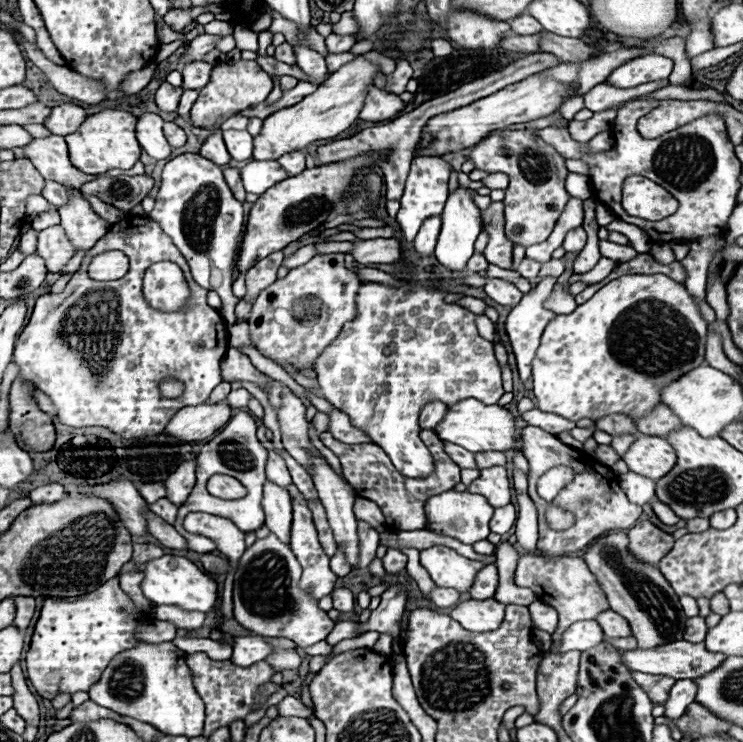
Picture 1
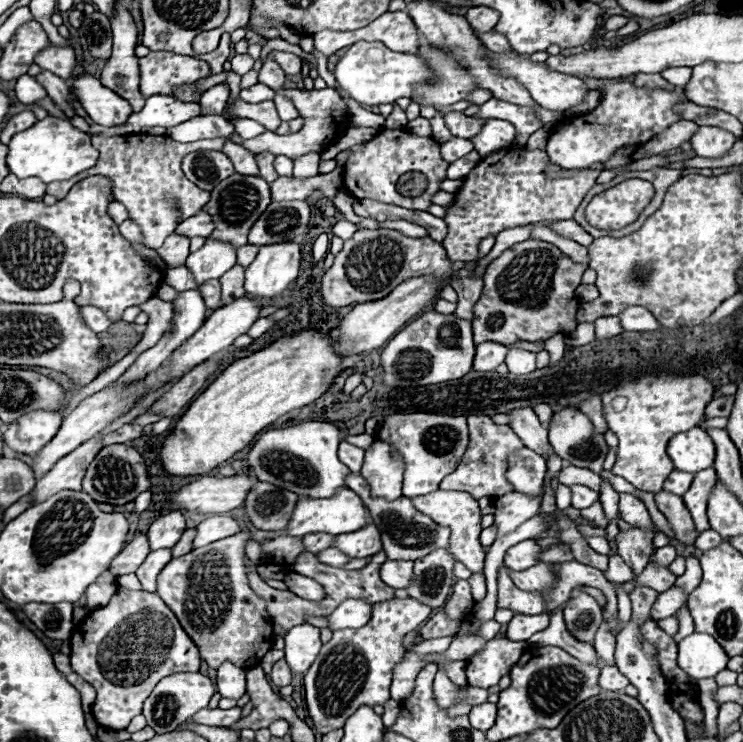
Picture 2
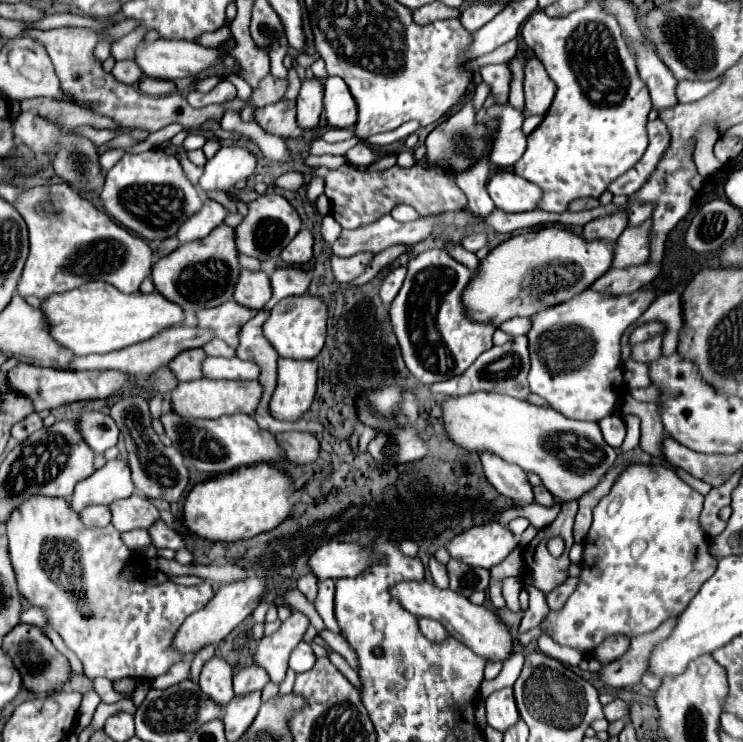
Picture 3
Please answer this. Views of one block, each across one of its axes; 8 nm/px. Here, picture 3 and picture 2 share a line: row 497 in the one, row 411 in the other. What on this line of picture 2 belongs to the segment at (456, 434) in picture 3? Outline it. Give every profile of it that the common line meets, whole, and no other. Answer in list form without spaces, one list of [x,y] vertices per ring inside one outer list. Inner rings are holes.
[[[562,406],[558,412],[554,412],[550,424],[548,424],[548,442],[552,444],[554,452],[564,460],[580,468],[590,468],[594,472],[602,472],[604,458],[608,454],[608,444],[602,434],[594,432],[594,426],[586,414],[582,414],[574,406]]]

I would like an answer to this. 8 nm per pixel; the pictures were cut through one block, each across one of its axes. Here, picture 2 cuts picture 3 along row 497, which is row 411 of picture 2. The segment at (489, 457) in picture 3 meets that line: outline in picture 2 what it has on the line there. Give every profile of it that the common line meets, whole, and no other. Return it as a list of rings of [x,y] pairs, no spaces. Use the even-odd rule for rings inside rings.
[[[514,408],[506,412],[510,416],[510,428],[520,436],[526,448],[542,454],[544,458],[554,452],[548,442],[548,430],[540,424],[532,408]]]

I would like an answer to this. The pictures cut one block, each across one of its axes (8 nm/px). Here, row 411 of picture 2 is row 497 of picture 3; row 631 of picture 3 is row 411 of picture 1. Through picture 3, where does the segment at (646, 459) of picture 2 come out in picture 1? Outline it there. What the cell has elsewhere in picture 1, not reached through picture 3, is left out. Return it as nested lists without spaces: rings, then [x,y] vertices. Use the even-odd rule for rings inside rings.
[[[640,274],[640,276],[624,276],[624,278],[616,278],[612,280],[608,286],[600,288],[588,302],[580,304],[572,314],[560,314],[556,316],[548,328],[542,334],[542,342],[540,348],[536,352],[536,358],[532,360],[532,380],[534,380],[534,396],[538,398],[538,408],[542,412],[552,412],[558,414],[566,420],[578,422],[582,418],[590,418],[590,420],[600,420],[604,416],[612,416],[612,414],[626,414],[632,420],[638,420],[646,414],[650,414],[658,404],[660,404],[660,390],[666,388],[670,382],[678,380],[680,376],[684,376],[686,372],[690,372],[692,368],[698,368],[704,362],[704,350],[706,350],[706,328],[708,322],[702,318],[700,308],[696,304],[696,300],[686,292],[684,284],[664,276],[664,274]]]

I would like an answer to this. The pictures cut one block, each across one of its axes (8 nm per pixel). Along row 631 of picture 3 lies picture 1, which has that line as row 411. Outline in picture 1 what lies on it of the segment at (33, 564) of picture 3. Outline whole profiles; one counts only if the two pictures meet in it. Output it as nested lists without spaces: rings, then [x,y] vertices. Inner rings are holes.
[[[130,214],[124,220],[112,224],[110,232],[88,250],[80,270],[72,276],[62,292],[48,292],[36,300],[32,318],[16,342],[14,362],[20,370],[20,376],[32,382],[52,400],[58,420],[66,426],[102,426],[124,438],[162,434],[166,424],[180,408],[204,404],[210,392],[222,382],[220,360],[228,350],[228,332],[218,310],[206,304],[206,294],[208,290],[200,288],[194,282],[184,256],[172,244],[170,236],[166,236],[154,220]],[[110,250],[120,250],[128,256],[130,270],[126,272],[126,276],[114,282],[96,282],[88,278],[88,264],[92,262],[92,258]],[[156,260],[172,260],[180,264],[188,280],[188,304],[176,312],[162,312],[152,308],[142,294],[142,276],[148,264],[154,264]],[[166,378],[176,378],[184,384],[182,396],[164,398],[160,394],[160,382]]]

